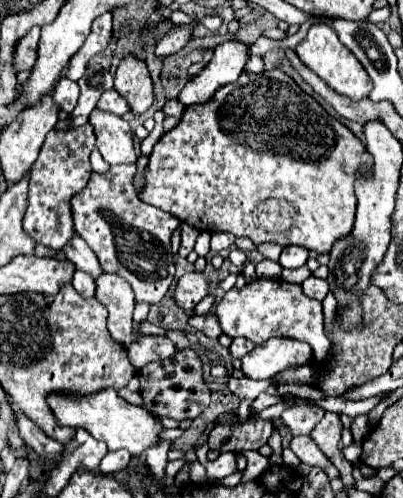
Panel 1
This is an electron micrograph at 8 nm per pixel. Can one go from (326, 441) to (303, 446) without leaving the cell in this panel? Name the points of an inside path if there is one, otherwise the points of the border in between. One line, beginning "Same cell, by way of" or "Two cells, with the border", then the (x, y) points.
Two cells, with the border (308, 436), (311, 437), (315, 445), (319, 447), (329, 458), (329, 461), (339, 470), (340, 477)

